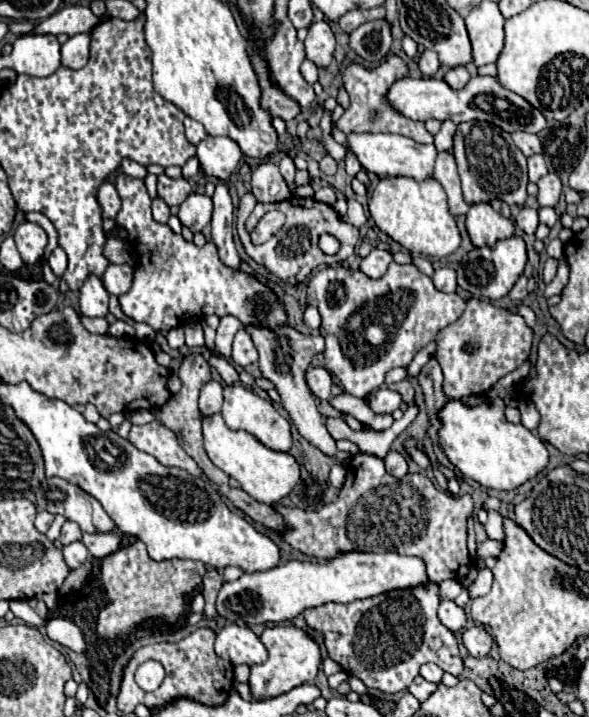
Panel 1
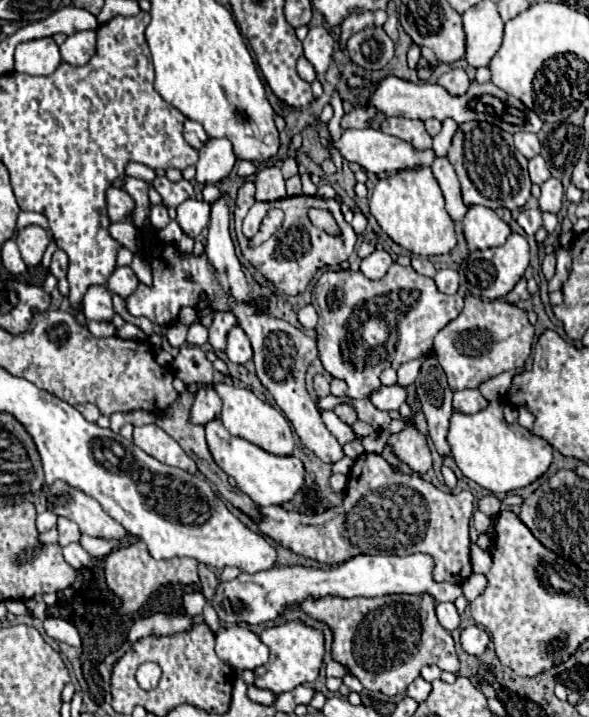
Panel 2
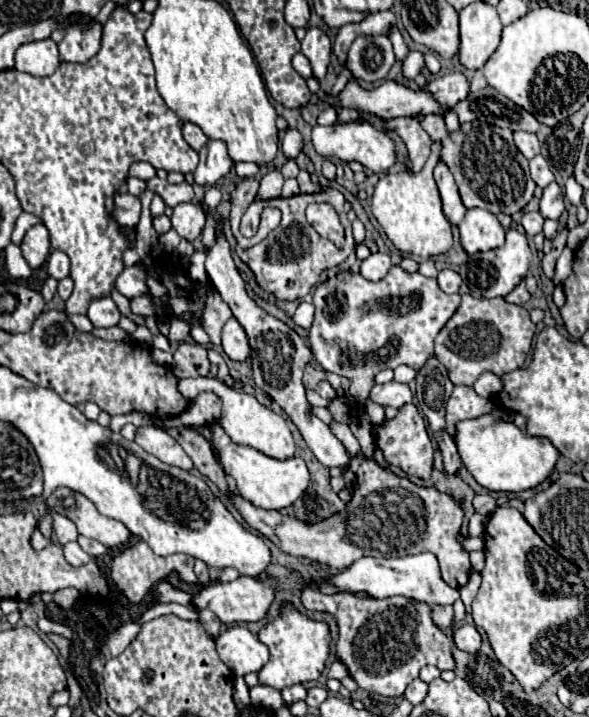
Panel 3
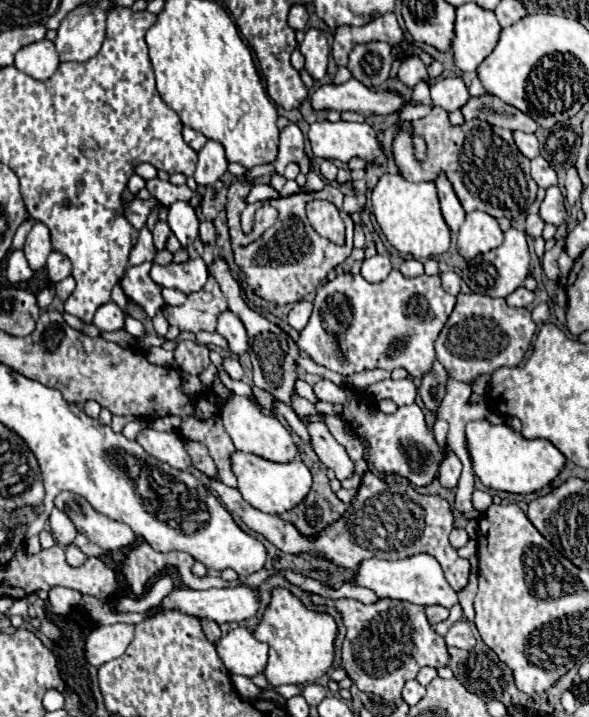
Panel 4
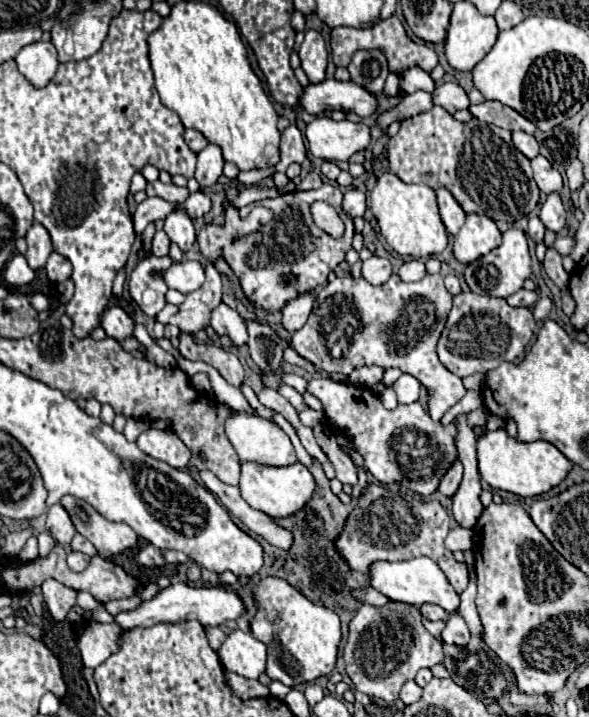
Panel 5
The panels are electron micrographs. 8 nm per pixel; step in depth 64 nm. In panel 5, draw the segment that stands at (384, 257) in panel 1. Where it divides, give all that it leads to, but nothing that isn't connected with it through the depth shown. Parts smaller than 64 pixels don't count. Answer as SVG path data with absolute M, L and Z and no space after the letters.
M374 254L372 258L364 260L364 264L362 264L362 276L374 286L384 284L390 278L390 274L392 274L392 264L388 258L380 258Z

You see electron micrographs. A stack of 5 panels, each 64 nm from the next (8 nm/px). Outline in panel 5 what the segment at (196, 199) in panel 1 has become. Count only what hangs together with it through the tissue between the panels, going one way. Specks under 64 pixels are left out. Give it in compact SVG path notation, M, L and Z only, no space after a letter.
M174 208L168 216L166 216L166 224L164 230L168 234L168 238L172 242L176 242L180 246L182 252L188 252L196 240L196 228L192 218L188 216L188 212L184 212L182 208Z

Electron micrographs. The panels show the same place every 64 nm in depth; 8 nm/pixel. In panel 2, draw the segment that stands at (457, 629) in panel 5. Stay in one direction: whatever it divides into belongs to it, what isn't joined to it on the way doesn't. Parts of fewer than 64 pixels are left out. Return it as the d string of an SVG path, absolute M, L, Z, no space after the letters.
M468 626L468 628L464 628L462 634L460 634L460 644L462 644L462 648L464 648L468 654L480 656L480 654L484 654L484 650L488 648L490 636L488 636L482 628L478 628L478 626Z

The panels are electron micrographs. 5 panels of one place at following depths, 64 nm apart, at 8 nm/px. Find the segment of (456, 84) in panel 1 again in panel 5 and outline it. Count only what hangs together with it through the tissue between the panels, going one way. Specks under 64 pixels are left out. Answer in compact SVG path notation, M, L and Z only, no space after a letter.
M444 82L444 84L436 86L432 98L434 98L434 104L442 106L450 114L470 106L468 94L464 92L464 88L458 82Z

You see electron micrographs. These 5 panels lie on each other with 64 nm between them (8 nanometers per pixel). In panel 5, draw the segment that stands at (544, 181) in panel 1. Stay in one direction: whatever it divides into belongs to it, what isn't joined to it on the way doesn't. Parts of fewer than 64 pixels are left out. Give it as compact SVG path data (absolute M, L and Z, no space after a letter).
M550 192L546 202L540 208L540 220L548 230L558 232L566 224L566 210L562 206L562 198L558 192Z

